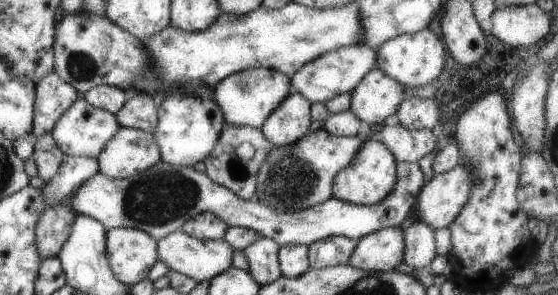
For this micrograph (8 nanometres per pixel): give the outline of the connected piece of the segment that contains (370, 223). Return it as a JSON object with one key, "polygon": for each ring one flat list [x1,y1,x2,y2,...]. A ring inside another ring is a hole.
{"polygon":[[159,160,143,173,131,175,127,179,111,179,97,171,73,191,69,207,98,220,106,231,119,227,134,228,155,240,177,231,185,221,199,213,212,213,227,227,251,229,259,233,261,238,269,238,280,247,287,244,304,244,308,247,327,237,342,236,359,240,373,231,398,227,415,205,414,200,423,187,424,176,417,162,397,162,396,169,397,181,393,189,375,205,354,205,331,197,306,209,289,211,271,209,265,203,241,199,229,189,215,185,204,173,192,167,170,165]]}

